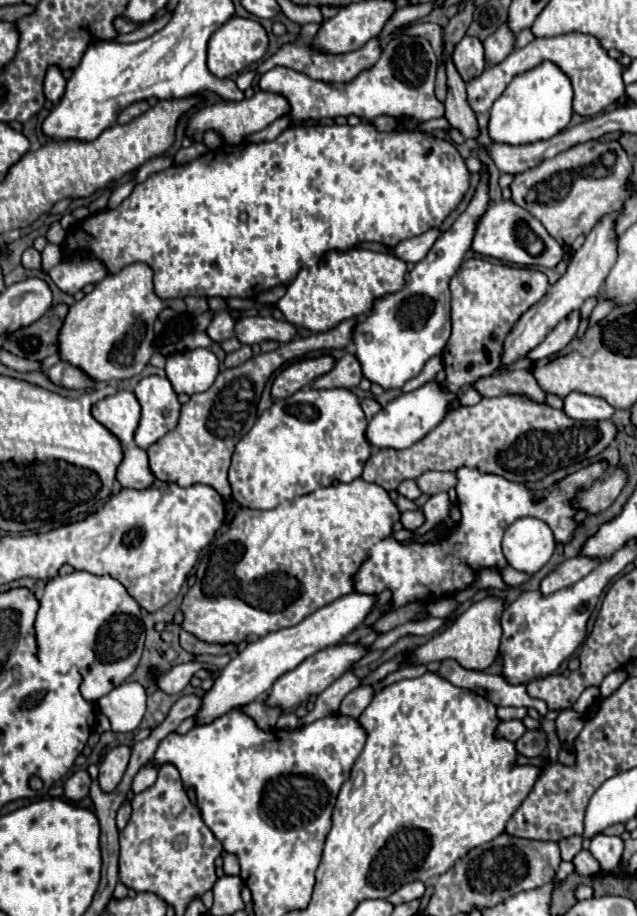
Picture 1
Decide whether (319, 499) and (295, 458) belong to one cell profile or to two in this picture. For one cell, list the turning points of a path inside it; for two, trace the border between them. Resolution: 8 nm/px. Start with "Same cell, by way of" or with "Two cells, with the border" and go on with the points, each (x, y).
Two cells, with the border (277, 506), (298, 496), (310, 494), (310, 492), (318, 488), (336, 485), (337, 483), (348, 483), (354, 480)

